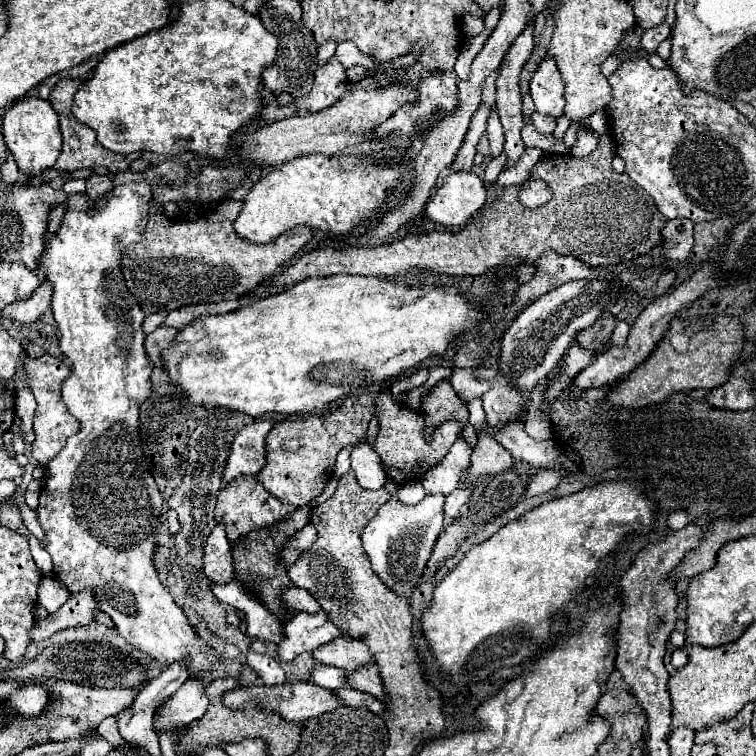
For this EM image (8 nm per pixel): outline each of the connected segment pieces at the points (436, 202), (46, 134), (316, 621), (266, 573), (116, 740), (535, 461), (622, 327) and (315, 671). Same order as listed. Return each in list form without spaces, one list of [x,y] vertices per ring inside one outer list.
[[[452,172],[436,186],[426,214],[444,226],[462,226],[486,202],[486,184],[474,172]]]
[[[24,96],[18,102],[14,102],[6,114],[4,114],[4,140],[10,152],[14,154],[18,168],[26,176],[36,176],[46,172],[54,166],[54,150],[62,148],[62,134],[60,134],[60,120],[54,112],[52,104],[48,100],[42,100],[38,96]]]
[[[324,610],[316,614],[298,612],[292,624],[284,626],[284,640],[278,644],[278,656],[282,662],[290,662],[302,652],[312,652],[328,644],[328,640],[328,616]]]
[[[310,504],[300,506],[288,520],[284,520],[282,524],[274,524],[266,530],[258,530],[252,532],[248,538],[244,538],[242,544],[232,546],[232,556],[234,556],[234,568],[236,568],[236,578],[242,582],[248,576],[254,576],[254,580],[258,580],[256,584],[256,592],[260,596],[260,600],[266,604],[266,608],[270,608],[270,612],[274,612],[278,618],[282,618],[282,612],[286,610],[282,604],[282,592],[286,588],[292,586],[290,578],[288,578],[288,566],[282,562],[282,550],[288,546],[288,540],[306,524],[310,522]]]
[[[108,717],[101,722],[98,726],[100,734],[104,734],[104,738],[116,746],[116,748],[124,748],[124,750],[130,750],[130,748],[136,748],[134,744],[128,744],[124,742],[124,739],[120,736],[117,729],[117,722],[115,717]]]
[[[508,424],[508,428],[504,432],[500,432],[498,436],[492,436],[494,440],[498,440],[506,450],[510,450],[510,454],[516,460],[524,460],[528,464],[532,464],[534,468],[560,468],[558,464],[558,448],[552,440],[546,442],[536,442],[534,438],[530,438],[524,432],[522,424]]]
[[[618,322],[614,334],[612,334],[612,344],[614,346],[624,346],[626,344],[626,338],[628,338],[628,330],[630,326],[626,322]]]
[[[314,664],[312,668],[312,682],[322,686],[322,688],[330,688],[330,690],[336,690],[336,688],[342,688],[346,686],[346,672],[342,672],[340,668],[334,668],[334,666],[324,666],[324,664]]]

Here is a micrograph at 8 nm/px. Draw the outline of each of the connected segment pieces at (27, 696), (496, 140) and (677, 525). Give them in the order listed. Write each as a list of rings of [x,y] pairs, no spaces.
[[[26,686],[8,698],[4,708],[14,712],[18,718],[20,716],[32,716],[34,718],[34,716],[40,716],[50,704],[52,704],[50,696],[42,686]]]
[[[496,108],[490,114],[486,134],[488,134],[488,140],[490,140],[490,152],[492,152],[492,156],[498,156],[504,150],[504,128],[500,124],[500,118],[498,118]]]
[[[676,510],[676,512],[672,512],[670,516],[668,516],[668,526],[672,528],[672,530],[682,530],[684,526],[688,526],[692,520],[690,520],[690,516],[684,512],[684,510]]]

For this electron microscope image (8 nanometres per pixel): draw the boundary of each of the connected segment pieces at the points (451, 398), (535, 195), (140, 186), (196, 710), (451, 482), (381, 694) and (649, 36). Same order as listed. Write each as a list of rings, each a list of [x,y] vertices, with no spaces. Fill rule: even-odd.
[[[442,380],[434,386],[430,396],[422,402],[422,412],[425,416],[426,437],[431,437],[430,434],[438,426],[438,422],[458,420],[462,426],[468,422],[468,406],[454,392],[450,380]]]
[[[530,180],[530,182],[524,184],[524,188],[520,192],[520,202],[524,206],[534,208],[534,206],[546,204],[550,200],[550,196],[552,196],[552,192],[542,180]]]
[[[148,182],[116,186],[98,204],[88,204],[86,194],[70,194],[66,200],[66,218],[58,228],[58,234],[48,240],[48,248],[42,254],[40,268],[44,270],[46,280],[54,286],[52,312],[60,330],[60,350],[72,362],[72,376],[62,384],[62,398],[72,416],[80,420],[80,430],[68,438],[64,450],[46,466],[46,480],[36,514],[44,530],[40,544],[52,556],[54,576],[68,586],[70,594],[92,590],[98,608],[112,618],[114,628],[134,648],[154,656],[162,664],[182,660],[190,674],[200,674],[210,672],[212,666],[220,664],[220,658],[206,646],[186,620],[184,612],[176,606],[170,592],[166,592],[152,560],[156,552],[154,532],[164,510],[164,500],[140,448],[138,422],[140,404],[152,394],[150,376],[154,364],[144,352],[144,312],[126,290],[120,266],[116,264],[130,244],[142,240],[150,200],[152,192]]]
[[[190,676],[186,684],[166,702],[162,710],[154,716],[154,728],[160,730],[172,730],[178,726],[186,726],[194,720],[198,720],[208,710],[208,696],[204,694],[202,676]]]
[[[458,438],[450,452],[444,456],[444,460],[426,472],[422,480],[426,494],[440,492],[448,496],[452,490],[456,490],[458,482],[462,480],[462,472],[470,466],[470,454],[472,446],[464,438]]]
[[[368,664],[366,668],[360,668],[348,676],[348,686],[362,690],[366,694],[376,696],[378,700],[386,698],[386,692],[382,690],[382,678],[378,676],[378,666]]]
[[[662,22],[662,24],[658,24],[658,26],[650,28],[650,30],[644,30],[642,46],[652,54],[652,52],[658,48],[658,44],[660,44],[662,40],[666,40],[668,36],[670,36],[670,26],[668,26],[666,22]]]

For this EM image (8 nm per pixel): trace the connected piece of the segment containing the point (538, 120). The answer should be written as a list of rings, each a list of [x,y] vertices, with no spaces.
[[[540,112],[532,114],[532,124],[542,134],[552,134],[554,128],[556,128],[556,120],[552,116],[546,116],[546,114],[540,114]]]

